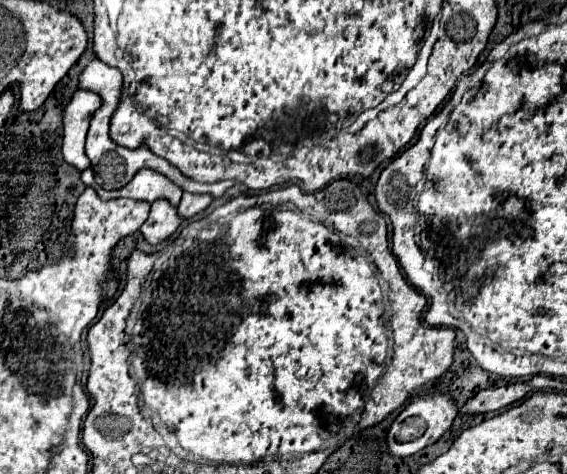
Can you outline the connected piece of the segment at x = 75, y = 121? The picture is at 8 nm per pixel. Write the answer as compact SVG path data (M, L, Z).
M76 90L64 108L62 154L64 160L78 168L80 172L90 168L90 160L84 154L84 140L88 134L92 114L100 108L100 102L102 102L100 96L94 92Z

